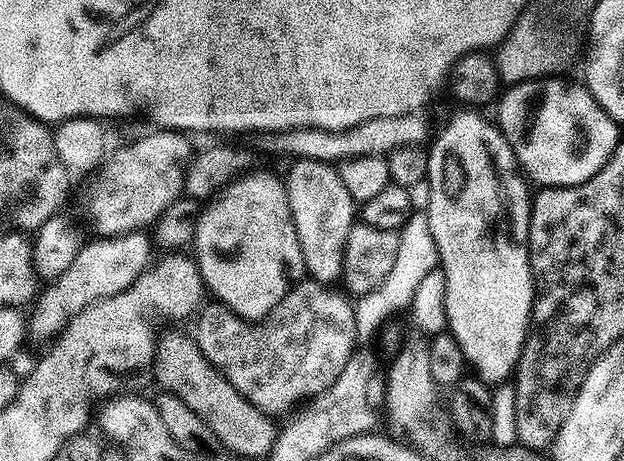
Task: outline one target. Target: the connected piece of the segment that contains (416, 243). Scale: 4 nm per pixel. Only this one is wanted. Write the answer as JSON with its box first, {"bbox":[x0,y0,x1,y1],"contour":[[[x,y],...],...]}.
{"bbox":[355,211,441,338],"contour":[[[424,211],[414,214],[404,226],[399,226],[398,256],[394,259],[394,267],[390,267],[390,275],[386,275],[386,279],[382,279],[376,288],[367,290],[355,302],[357,338],[372,336],[383,317],[390,316],[395,309],[400,309],[403,305],[405,308],[418,291],[422,279],[426,279],[428,273],[437,268],[441,258],[440,250],[436,248],[433,228],[433,222],[428,220],[428,214]]]}

